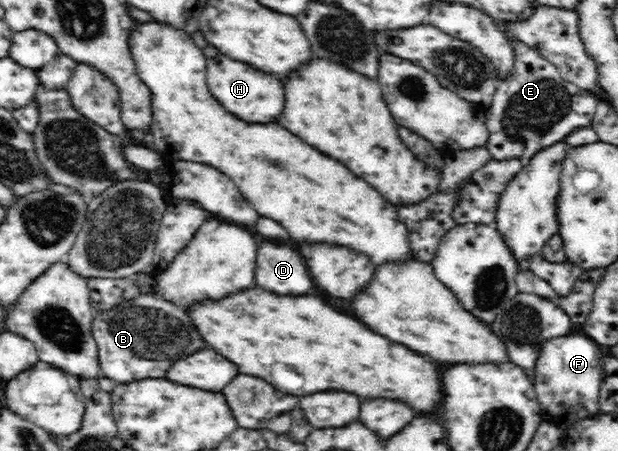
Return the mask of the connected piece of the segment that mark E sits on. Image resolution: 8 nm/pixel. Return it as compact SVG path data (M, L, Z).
M504 30L507 41L513 50L512 66L507 70L506 76L498 84L498 91L488 108L483 109L484 123L487 130L485 146L491 155L491 160L519 160L523 165L542 148L562 140L576 127L591 124L598 99L584 90L578 89L574 84L562 80L554 64L536 52L529 44L518 39L514 31Z

